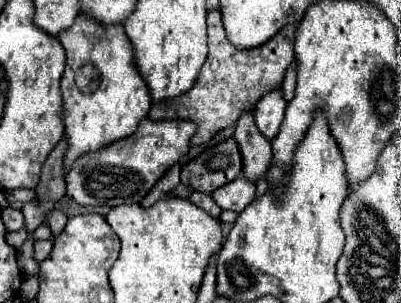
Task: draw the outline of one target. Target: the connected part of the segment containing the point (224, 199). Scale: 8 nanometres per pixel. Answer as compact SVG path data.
M241 176L241 178L235 178L233 182L217 188L211 196L213 196L213 200L217 202L217 206L219 206L221 210L241 212L247 204L253 202L255 184L243 180L243 176Z

